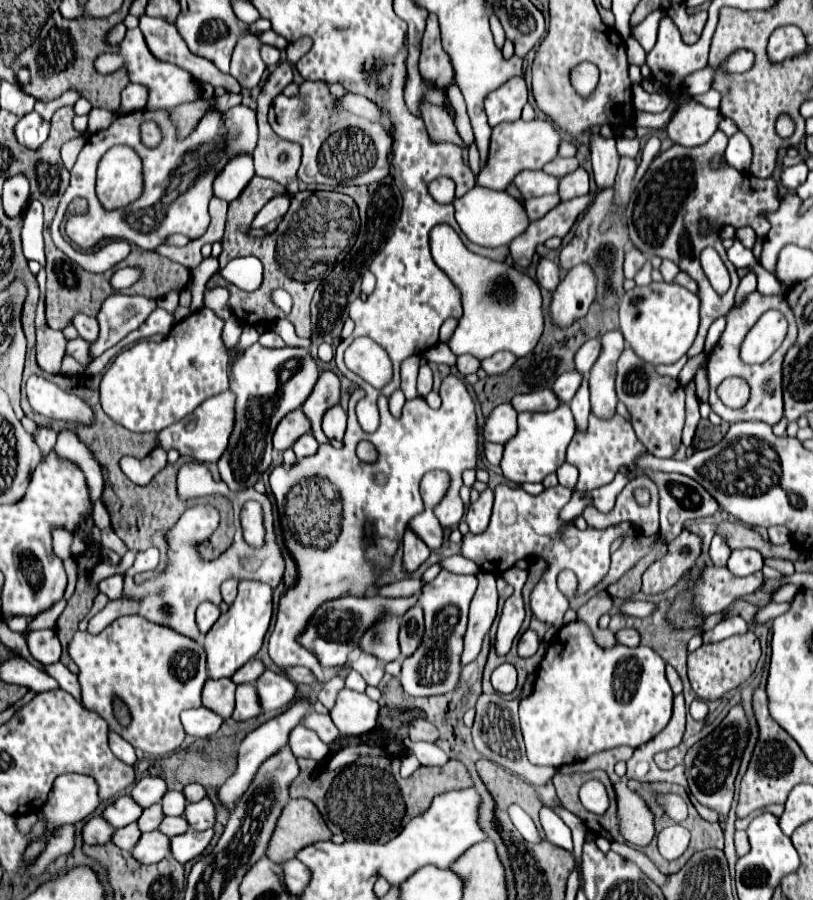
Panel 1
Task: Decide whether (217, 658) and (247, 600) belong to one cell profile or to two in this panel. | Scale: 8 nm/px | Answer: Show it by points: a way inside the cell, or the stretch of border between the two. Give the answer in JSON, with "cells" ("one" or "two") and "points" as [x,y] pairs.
{"cells":"one","points":[[242,616]]}

